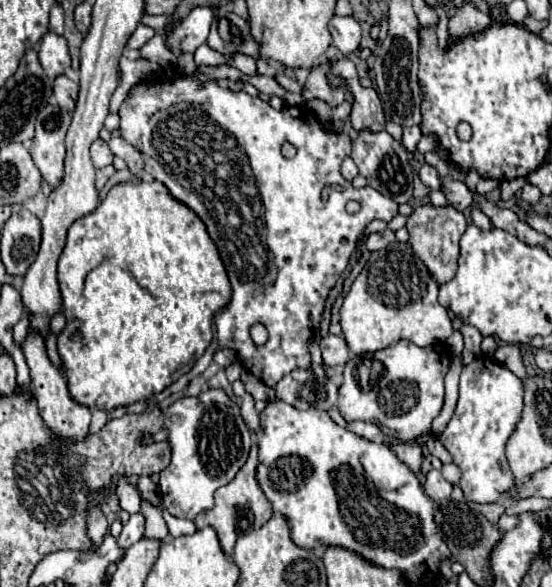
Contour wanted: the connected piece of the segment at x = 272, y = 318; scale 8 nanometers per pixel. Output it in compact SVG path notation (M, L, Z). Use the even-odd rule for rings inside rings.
M175 76L175 80L151 80L151 82L139 82L129 90L129 96L125 98L123 106L119 108L119 118L121 118L121 138L125 142L131 142L143 156L145 162L145 172L151 174L155 180L159 180L161 184L167 186L169 194L177 200L183 202L187 208L191 208L201 222L205 224L211 240L215 242L221 260L225 264L225 270L229 274L231 280L231 300L227 306L223 306L217 314L215 314L215 326L217 326L217 340L221 348L231 348L235 350L237 358L241 360L241 364L245 366L247 372L251 372L255 378L259 378L261 382L265 382L267 386L275 386L285 374L289 374L295 368L311 368L311 354L309 354L309 340L313 338L315 330L319 328L319 320L321 320L321 312L325 306L325 298L327 292L335 286L337 278L341 276L341 272L347 268L349 258L357 246L359 234L363 232L363 228L379 218L379 220L391 220L393 216L397 216L397 204L391 202L391 198L385 198L383 194L379 194L377 190L373 190L371 186L365 188L353 188L351 182L347 182L341 176L341 162L351 154L351 138L347 134L335 134L333 130L325 130L317 118L301 106L283 106L281 110L275 110L269 106L269 102L263 102L261 98L253 98L247 92L231 92L229 88L221 88L215 80L207 80L201 82L195 76ZM283 142L291 142L297 150L297 154L293 158L285 158L281 154L281 144ZM327 186L339 186L341 190L335 190L331 194L331 198L323 196ZM349 200L359 200L361 202L361 210L357 214L347 214L345 212L345 204ZM261 322L267 328L267 342L263 346L257 346L249 334L251 326Z

